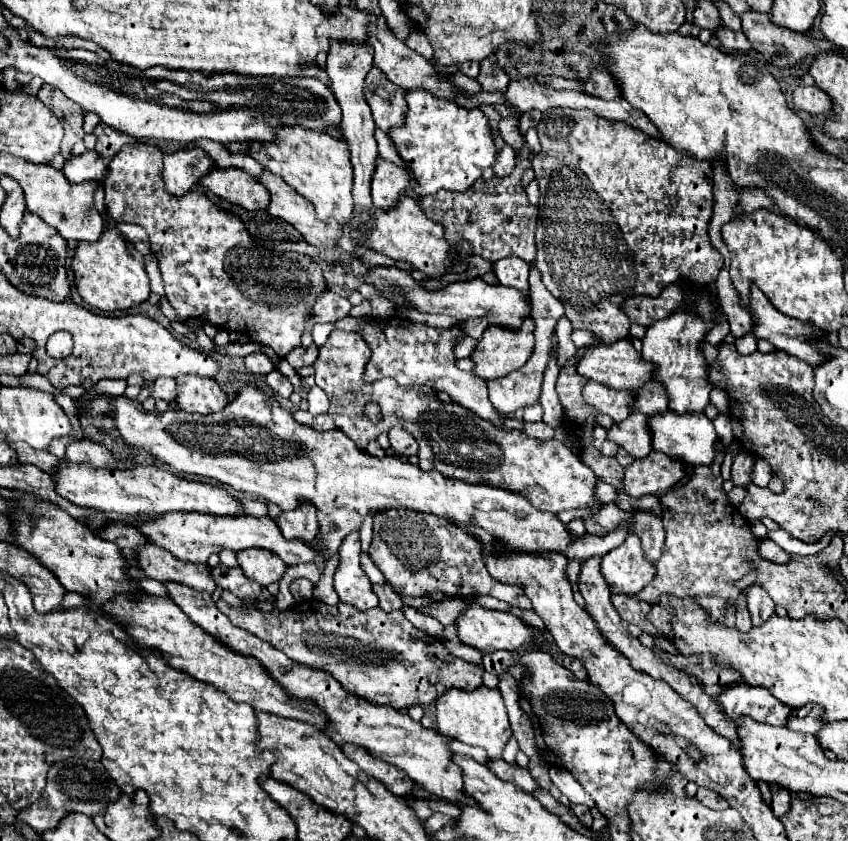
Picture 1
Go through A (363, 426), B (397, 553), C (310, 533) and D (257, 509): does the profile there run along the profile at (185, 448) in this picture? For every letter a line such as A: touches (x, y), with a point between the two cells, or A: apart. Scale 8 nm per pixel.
A: touches (489, 485)
B: touches (422, 512)
C: touches (317, 518)
D: touches (256, 498)

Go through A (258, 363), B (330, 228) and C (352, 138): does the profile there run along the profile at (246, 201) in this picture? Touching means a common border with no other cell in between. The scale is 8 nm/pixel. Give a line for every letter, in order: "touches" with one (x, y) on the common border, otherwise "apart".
A: apart
B: touches (267, 191)
C: apart

